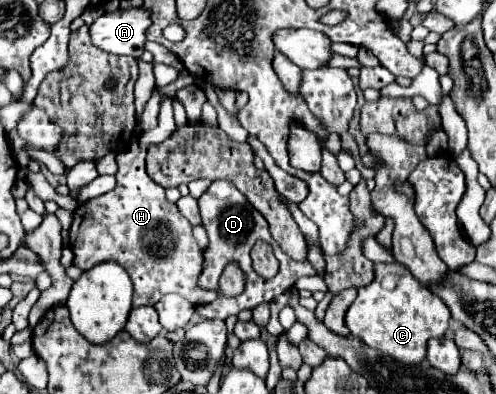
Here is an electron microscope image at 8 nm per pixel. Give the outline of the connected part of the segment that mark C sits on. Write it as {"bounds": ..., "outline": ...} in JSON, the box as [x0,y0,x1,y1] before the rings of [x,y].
{"bounds":[345,262,451,364],"outline":[[[399,262],[375,264],[373,282],[359,288],[359,294],[357,294],[355,302],[349,306],[347,316],[345,316],[345,324],[351,332],[351,336],[361,338],[369,348],[379,350],[381,354],[387,354],[393,360],[403,362],[403,364],[419,364],[425,358],[427,340],[429,338],[441,338],[445,334],[445,330],[449,328],[449,320],[451,320],[451,312],[447,310],[443,300],[437,294],[433,294],[429,288],[419,284],[415,280],[415,276]]]}

